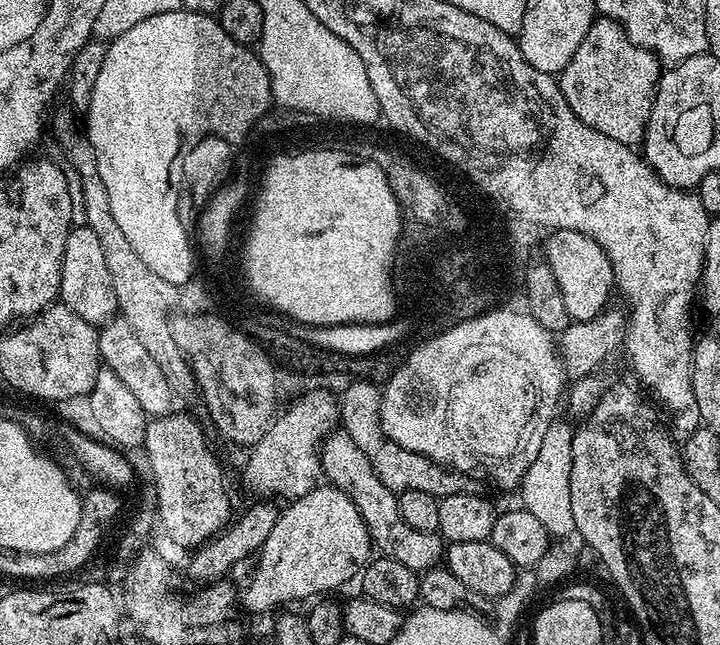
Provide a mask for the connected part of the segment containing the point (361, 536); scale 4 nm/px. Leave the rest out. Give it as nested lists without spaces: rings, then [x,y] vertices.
[[[317,486],[313,492],[308,492],[306,495],[298,497],[297,500],[291,501],[287,507],[288,509],[286,509],[285,512],[283,509],[283,511],[277,515],[276,521],[274,522],[274,530],[270,530],[270,538],[266,538],[266,542],[261,546],[258,553],[258,559],[260,559],[260,561],[256,564],[256,573],[253,574],[252,581],[248,584],[248,589],[242,592],[242,604],[247,611],[249,608],[252,612],[268,612],[275,604],[288,604],[291,600],[308,600],[311,596],[318,595],[319,592],[332,592],[335,588],[342,587],[352,575],[355,577],[373,555],[374,545],[370,534],[366,530],[366,522],[358,510],[358,506],[354,506],[352,499],[342,490],[331,486]]]

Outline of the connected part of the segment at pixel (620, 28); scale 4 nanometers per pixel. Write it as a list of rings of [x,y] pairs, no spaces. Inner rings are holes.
[[[596,18],[589,28],[589,32],[582,39],[578,50],[559,73],[560,89],[574,114],[586,126],[606,134],[606,138],[614,138],[614,142],[622,142],[629,146],[636,146],[644,139],[644,131],[650,118],[652,103],[656,97],[656,86],[662,75],[662,61],[656,53],[638,46],[624,32],[624,25],[614,20]]]

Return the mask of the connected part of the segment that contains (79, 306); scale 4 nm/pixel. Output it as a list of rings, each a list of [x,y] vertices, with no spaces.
[[[87,226],[73,227],[66,238],[59,299],[88,324],[103,326],[117,315],[114,282],[110,282],[106,254],[102,254],[102,246],[98,246],[98,236],[94,230]]]

